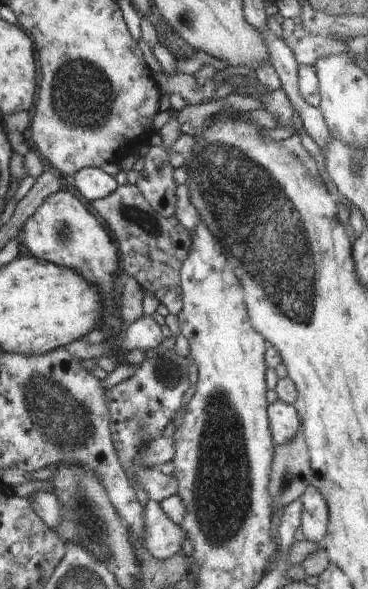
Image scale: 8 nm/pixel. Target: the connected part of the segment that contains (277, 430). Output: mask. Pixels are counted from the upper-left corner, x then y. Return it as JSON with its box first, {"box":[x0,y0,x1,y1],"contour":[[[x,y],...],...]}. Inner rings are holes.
{"box":[266,400,301,446],"contour":[[[278,400],[276,403],[270,404],[266,410],[275,446],[282,446],[282,444],[290,442],[301,428],[294,405]]]}

